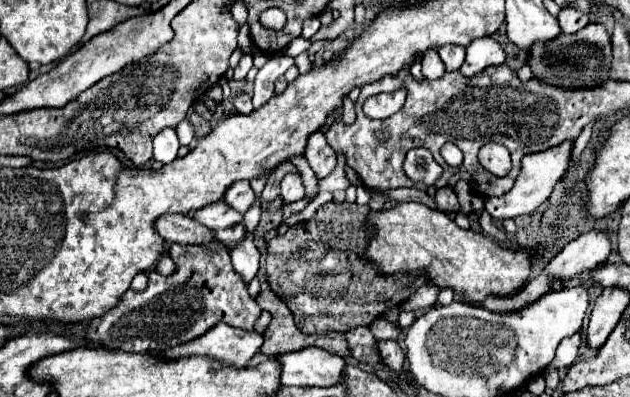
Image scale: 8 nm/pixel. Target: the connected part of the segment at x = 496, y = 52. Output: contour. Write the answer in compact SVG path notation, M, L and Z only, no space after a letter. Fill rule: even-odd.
M479 37L471 41L471 45L467 47L467 57L459 73L463 73L465 77L475 77L483 69L503 63L505 63L505 51L501 49L501 45L491 37Z

